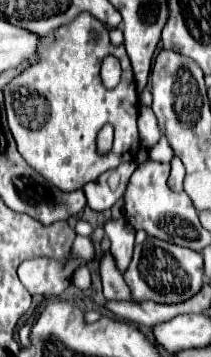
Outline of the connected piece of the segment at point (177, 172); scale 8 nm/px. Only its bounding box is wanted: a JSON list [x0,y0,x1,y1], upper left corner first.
[169,155,185,193]

